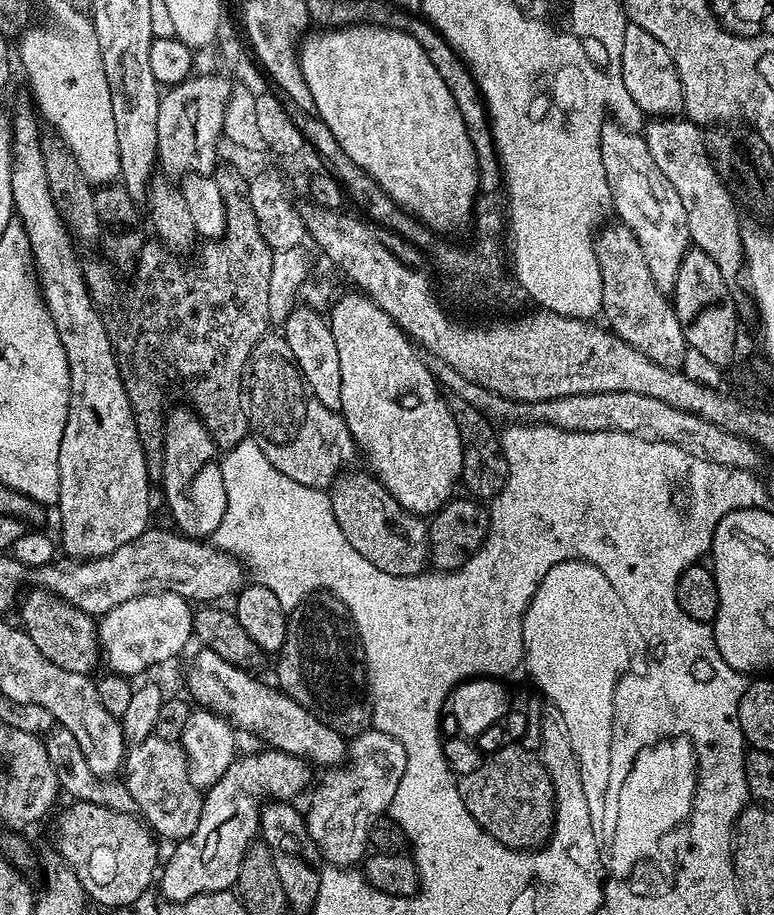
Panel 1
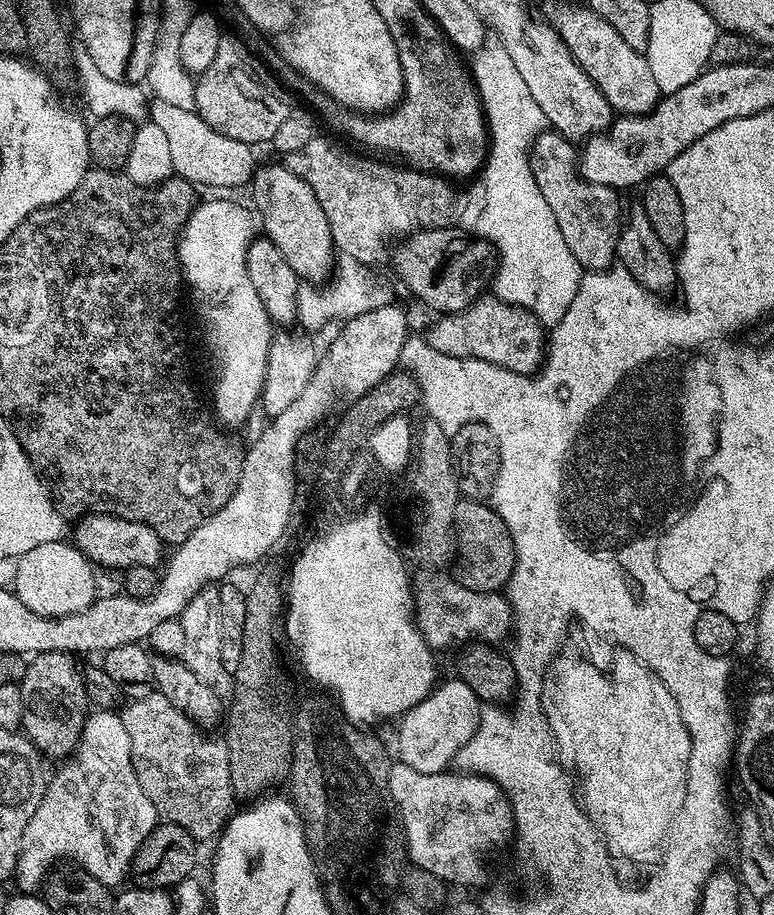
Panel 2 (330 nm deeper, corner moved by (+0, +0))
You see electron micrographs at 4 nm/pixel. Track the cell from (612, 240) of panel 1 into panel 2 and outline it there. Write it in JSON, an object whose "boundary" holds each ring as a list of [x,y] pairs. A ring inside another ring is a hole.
{"boundary":[[[561,132],[538,133],[528,161],[534,182],[538,182],[538,190],[542,190],[542,198],[546,198],[546,206],[554,213],[554,222],[558,222],[558,230],[562,230],[562,238],[566,238],[566,246],[570,246],[570,254],[578,258],[581,269],[603,272],[613,267],[622,223],[621,193],[613,187],[596,185],[580,175],[577,145]]]}

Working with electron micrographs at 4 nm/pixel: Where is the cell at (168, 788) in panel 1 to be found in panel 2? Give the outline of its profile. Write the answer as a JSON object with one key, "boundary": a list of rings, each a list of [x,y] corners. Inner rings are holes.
{"boundary":[[[158,690],[149,696],[125,703],[120,712],[122,722],[126,726],[126,734],[130,734],[130,754],[134,762],[134,774],[138,774],[138,786],[146,790],[146,798],[154,802],[154,810],[161,821],[182,826],[193,840],[203,842],[219,837],[220,829],[228,823],[228,817],[234,811],[234,797],[230,782],[230,758],[228,747],[223,739],[216,740],[199,724],[182,714],[182,710],[174,710],[170,702]]]}

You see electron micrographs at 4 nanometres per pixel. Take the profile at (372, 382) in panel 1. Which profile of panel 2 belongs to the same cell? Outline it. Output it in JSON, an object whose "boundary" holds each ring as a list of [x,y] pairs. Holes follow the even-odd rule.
{"boundary":[[[280,162],[264,164],[261,168],[259,165],[253,171],[251,188],[252,200],[256,203],[254,212],[259,227],[260,224],[264,227],[263,235],[278,246],[278,250],[282,250],[282,258],[290,262],[297,277],[304,282],[327,281],[334,264],[332,223],[326,218],[326,210],[322,210],[322,202],[318,202],[314,190],[310,190],[310,186],[306,186],[306,182],[298,178],[298,174],[294,174]]]}

